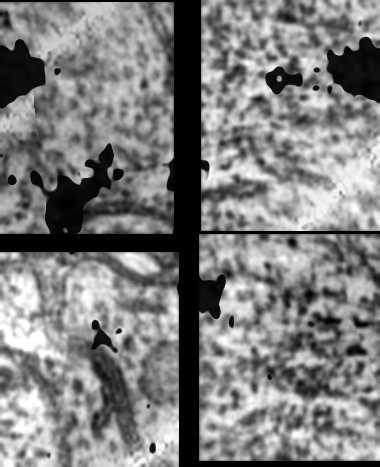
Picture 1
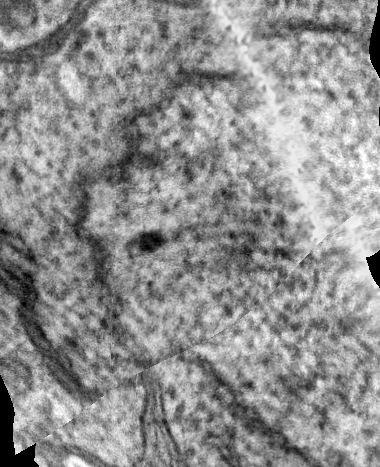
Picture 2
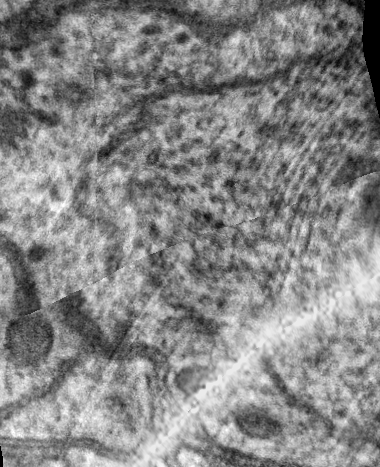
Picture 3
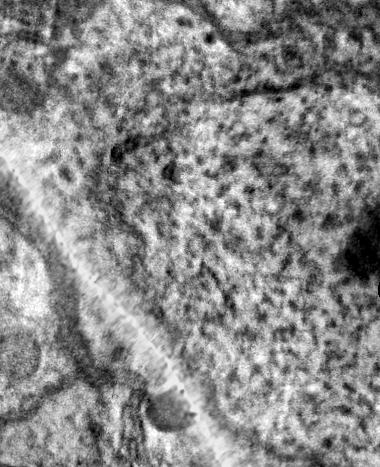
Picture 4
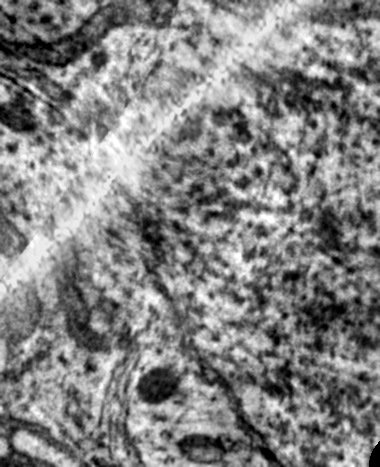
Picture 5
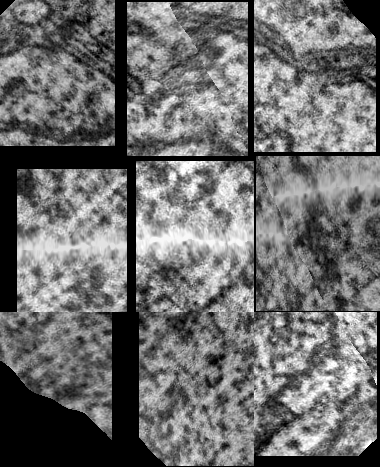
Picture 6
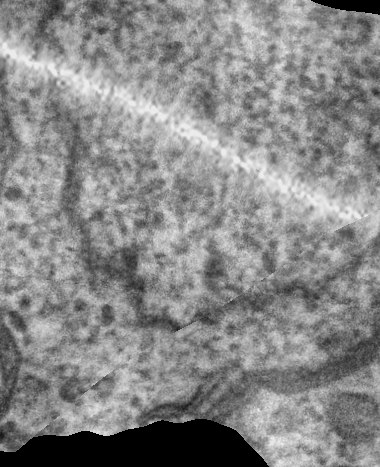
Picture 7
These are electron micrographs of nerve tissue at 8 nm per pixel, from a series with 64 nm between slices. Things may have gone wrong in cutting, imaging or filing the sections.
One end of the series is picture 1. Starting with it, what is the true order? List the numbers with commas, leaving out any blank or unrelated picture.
1, 2, 7, 6, 5, 3, 4

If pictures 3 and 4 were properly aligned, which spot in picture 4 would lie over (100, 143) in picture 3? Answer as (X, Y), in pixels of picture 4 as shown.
(116, 139)

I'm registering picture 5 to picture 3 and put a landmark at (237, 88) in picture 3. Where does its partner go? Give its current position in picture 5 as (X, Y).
(297, 88)

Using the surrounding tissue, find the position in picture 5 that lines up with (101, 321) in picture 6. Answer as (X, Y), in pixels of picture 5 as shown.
(359, 259)

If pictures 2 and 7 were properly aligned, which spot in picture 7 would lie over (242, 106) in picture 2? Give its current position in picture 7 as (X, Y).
(101, 159)

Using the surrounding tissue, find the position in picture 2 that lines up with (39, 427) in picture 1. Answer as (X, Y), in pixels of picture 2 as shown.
(133, 316)

